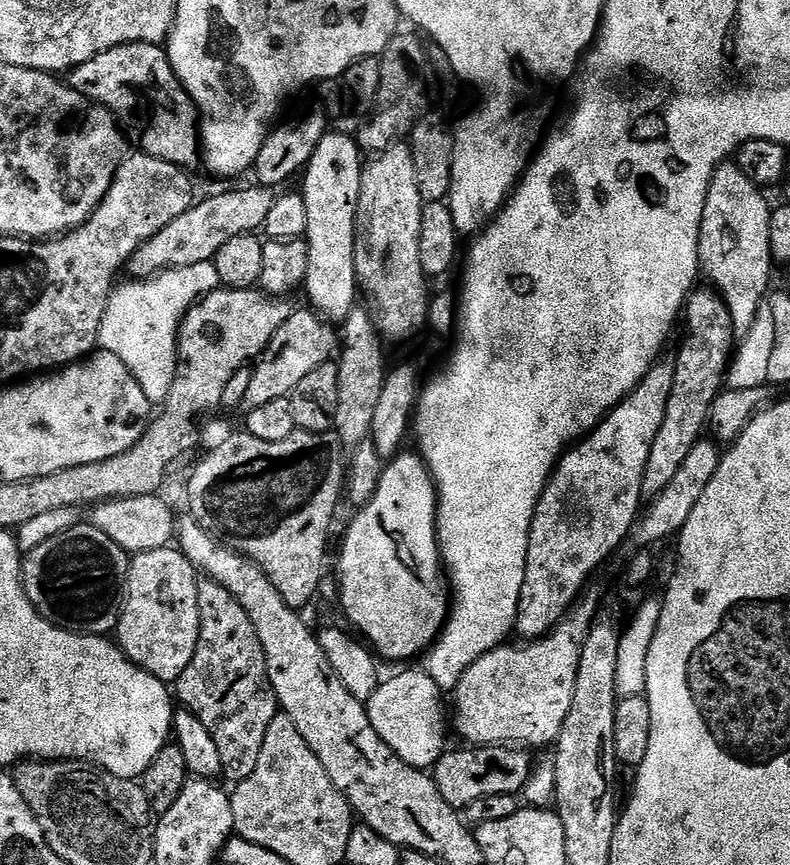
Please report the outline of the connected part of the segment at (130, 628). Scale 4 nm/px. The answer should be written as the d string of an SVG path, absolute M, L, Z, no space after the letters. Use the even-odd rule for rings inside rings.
M179 547L137 552L128 566L128 590L124 609L114 633L115 643L142 670L169 686L190 666L200 637L198 569Z

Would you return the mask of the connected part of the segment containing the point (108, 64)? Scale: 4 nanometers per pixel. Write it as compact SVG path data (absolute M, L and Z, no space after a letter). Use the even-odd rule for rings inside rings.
M123 44L114 50L106 50L94 58L90 58L90 62L84 62L82 66L72 69L71 72L67 73L66 82L71 88L78 90L78 94L106 106L127 127L129 124L130 127L136 128L136 136L140 139L139 147L147 156L176 164L185 170L192 170L195 164L201 163L201 113L193 104L192 99L188 97L184 85L176 77L168 53L161 45Z

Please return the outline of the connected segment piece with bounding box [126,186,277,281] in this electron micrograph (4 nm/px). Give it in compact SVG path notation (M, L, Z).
M263 186L242 188L238 192L220 192L209 200L193 203L186 214L170 222L154 238L147 240L128 260L126 272L133 281L151 280L169 268L185 268L198 266L200 262L215 261L218 250L230 242L230 238L238 238L242 234L256 234L266 222L266 214L270 214L270 206L274 206L277 193Z

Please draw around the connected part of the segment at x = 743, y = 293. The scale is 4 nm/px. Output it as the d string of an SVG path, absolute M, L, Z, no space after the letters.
M725 162L717 168L712 176L712 181L706 194L706 206L702 210L702 226L700 227L700 245L698 254L700 255L700 267L709 285L726 302L726 306L732 314L732 325L737 330L748 330L753 322L758 310L766 302L769 295L768 287L772 284L772 264L774 257L772 254L772 213L773 209L768 208L764 201L765 193L759 184L750 182L746 174L734 162Z

